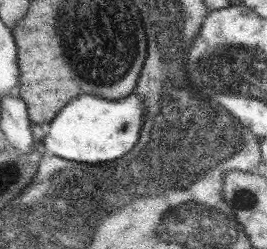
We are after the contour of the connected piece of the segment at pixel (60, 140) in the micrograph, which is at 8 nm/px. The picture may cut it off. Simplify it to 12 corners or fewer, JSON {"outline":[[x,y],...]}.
{"outline":[[84,94],[46,126],[47,152],[121,159],[142,130],[143,100]]}

